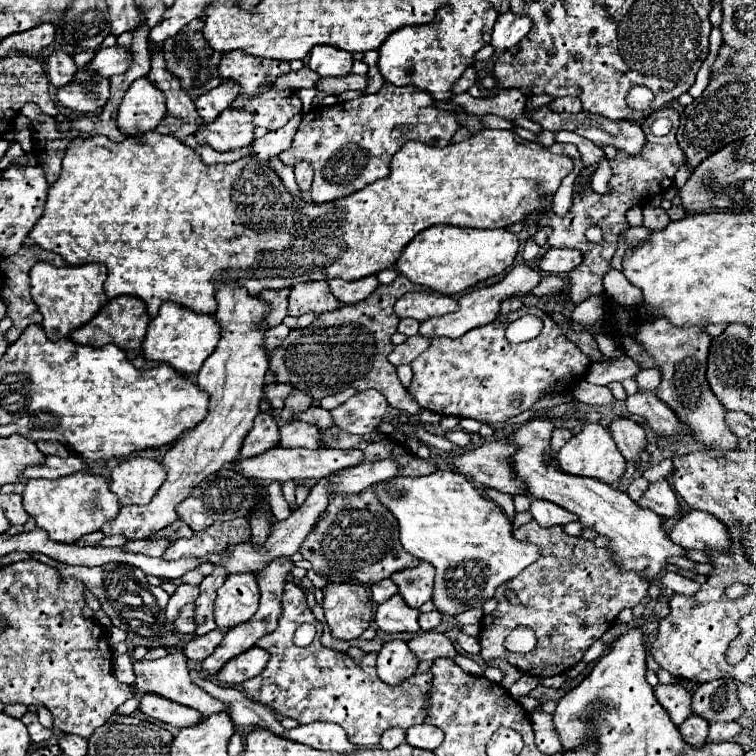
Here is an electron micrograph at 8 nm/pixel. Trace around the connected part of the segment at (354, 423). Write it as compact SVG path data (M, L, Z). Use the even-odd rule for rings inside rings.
M363 390L339 408L331 410L331 414L341 430L351 434L367 434L377 430L387 408L387 400L377 390Z

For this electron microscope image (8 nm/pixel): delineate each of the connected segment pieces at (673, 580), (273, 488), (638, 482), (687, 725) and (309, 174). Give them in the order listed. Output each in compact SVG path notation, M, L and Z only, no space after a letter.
M667 572L660 578L660 581L664 588L668 588L668 591L672 590L674 593L684 594L686 596L695 594L701 584L681 576L675 572Z
M271 482L271 484L267 486L267 492L269 492L269 502L271 502L271 512L273 512L273 516L275 516L277 520L287 518L287 516L291 514L291 510L289 510L289 506L287 506L283 494L281 494L281 482Z
M633 478L633 482L631 482L629 488L627 488L627 494L629 494L633 500L639 500L639 498L645 494L647 488L649 488L649 482L647 482L645 478Z
M689 716L687 722L683 722L679 726L679 732L683 736L683 740L691 746L703 746L707 742L707 732L709 732L709 724L705 718L699 716Z
M299 162L295 164L295 178L297 178L297 184L303 192L307 192L311 188L311 180L313 180L313 168L307 164L307 162Z

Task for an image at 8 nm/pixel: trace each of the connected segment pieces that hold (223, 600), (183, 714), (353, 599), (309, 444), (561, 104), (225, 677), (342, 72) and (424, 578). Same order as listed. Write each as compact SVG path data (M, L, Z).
M253 572L229 574L225 584L217 590L215 622L221 630L229 630L247 622L259 606L259 586Z
M133 688L133 696L139 698L139 710L155 720L161 720L161 722L167 722L175 728L185 728L185 726L193 726L199 722L201 714L189 706L183 706L183 704L177 704L177 702L171 702L167 698L159 698L157 694L151 694L151 692L145 692L141 694L139 690Z
M335 584L323 588L323 610L331 636L339 640L359 638L371 622L371 600L361 584Z
M293 420L281 428L281 442L283 448L319 448L321 446L321 430L313 424Z
M565 96L565 98L555 98L549 102L551 110L555 112L579 112L581 110L581 102L579 98L573 98L573 96Z
M253 646L251 650L239 654L239 658L233 658L231 662L227 662L227 666L223 666L223 670L217 674L217 680L227 686L241 684L243 680L263 672L267 660L269 660L269 654L263 648Z
M315 46L309 56L309 68L319 76L347 76L351 66L351 54L333 46Z
M421 562L415 568L399 570L391 576L391 580L399 586L399 594L411 608L419 608L427 600L431 600L433 592L433 576L435 568L427 562Z

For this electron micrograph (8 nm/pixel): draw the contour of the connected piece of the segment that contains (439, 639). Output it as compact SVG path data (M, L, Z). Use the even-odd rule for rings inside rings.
M421 632L413 640L409 640L407 646L417 656L417 660L435 660L441 656L453 658L457 652L455 644L441 632Z

